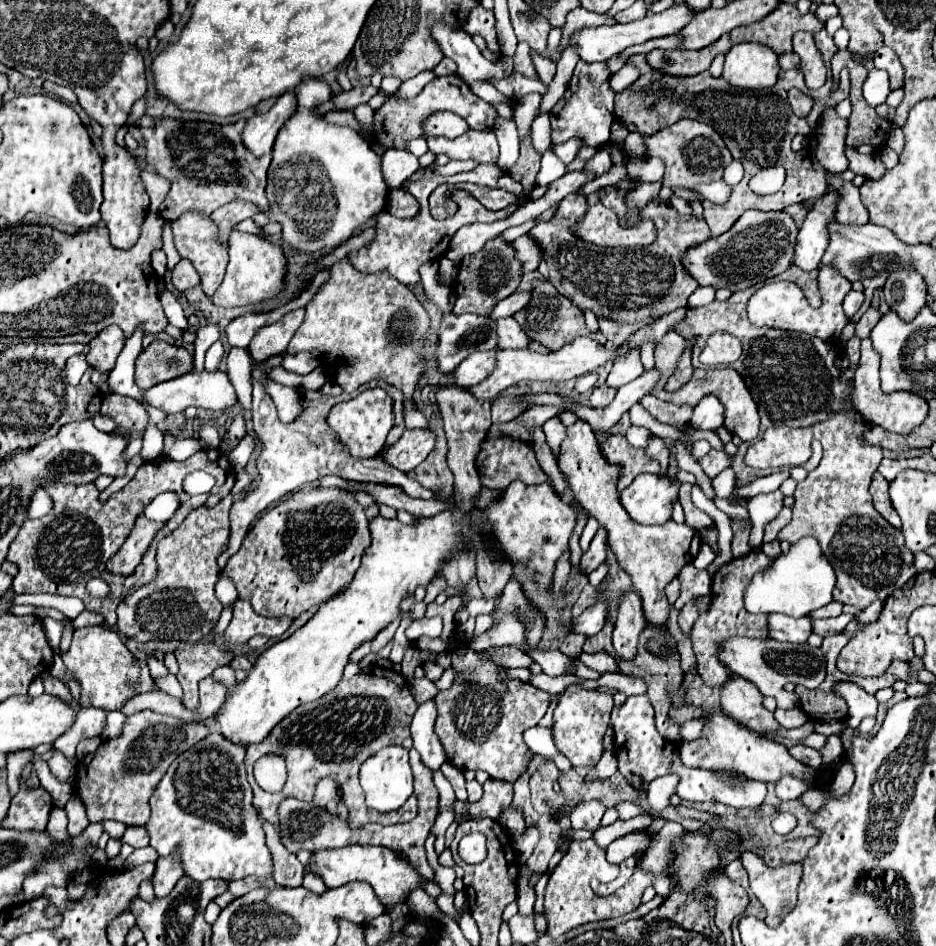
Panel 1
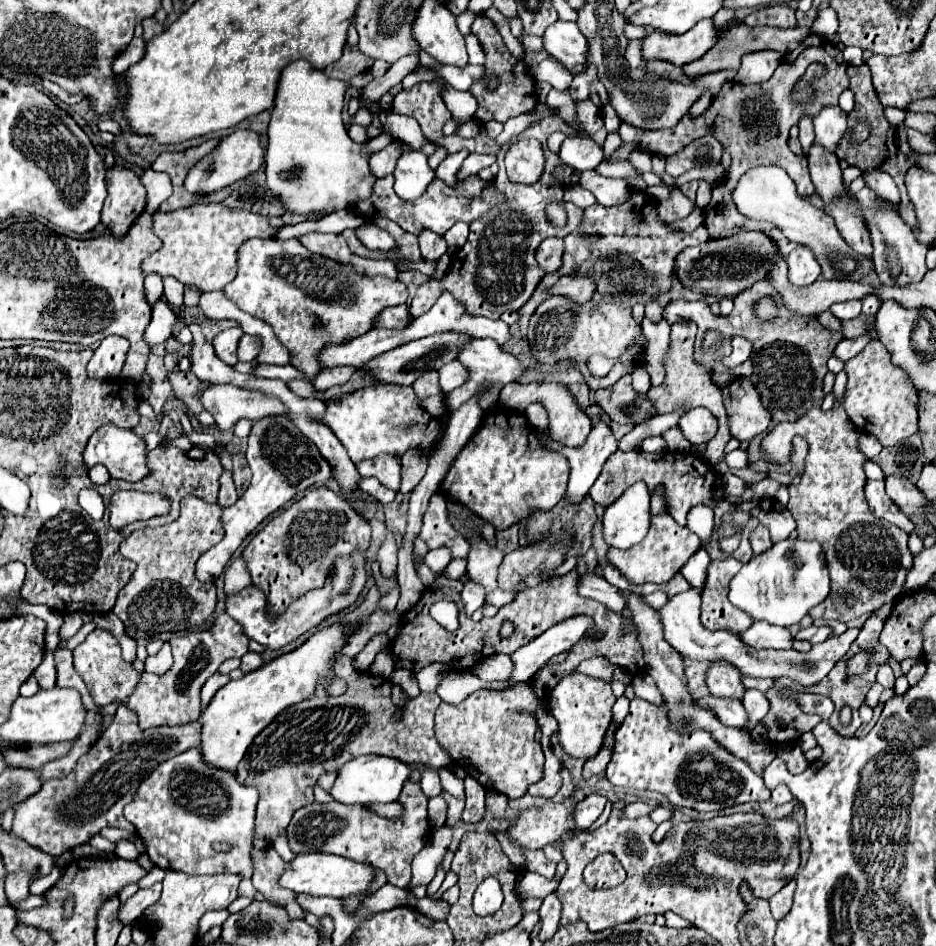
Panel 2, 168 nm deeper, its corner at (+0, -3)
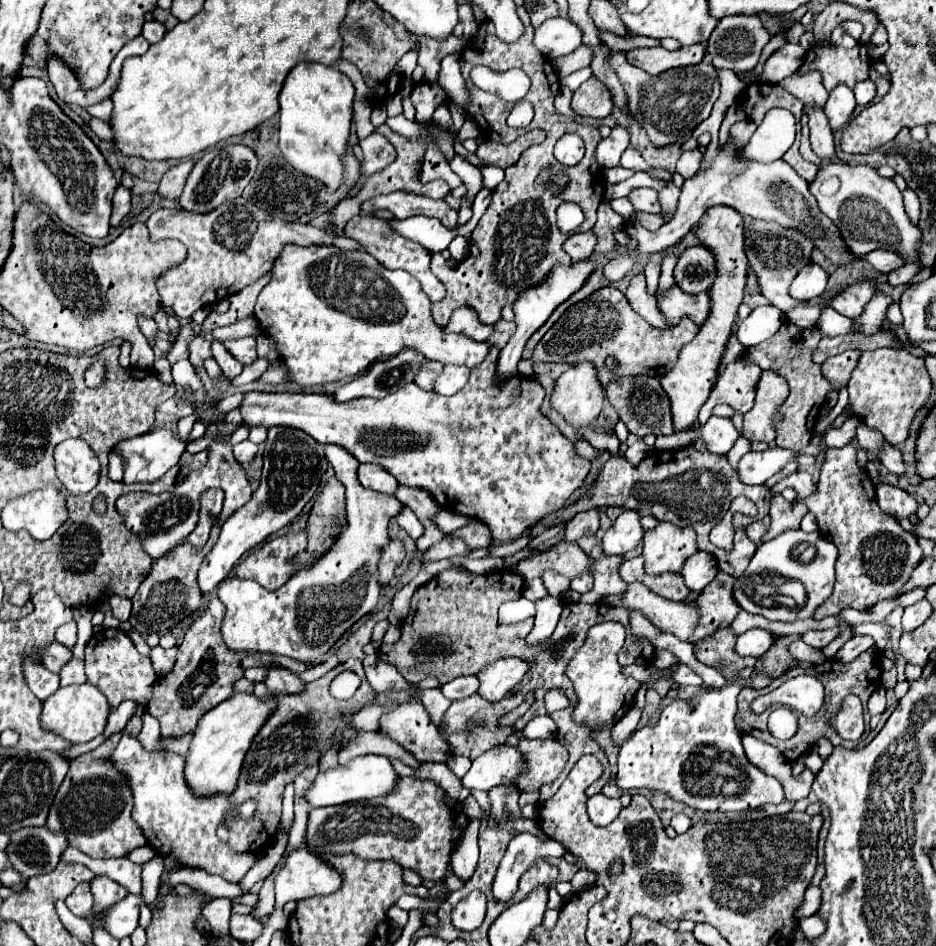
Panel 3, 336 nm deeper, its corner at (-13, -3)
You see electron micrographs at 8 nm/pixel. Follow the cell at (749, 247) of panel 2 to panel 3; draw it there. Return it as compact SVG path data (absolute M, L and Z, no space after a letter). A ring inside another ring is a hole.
M687 247L675 265L675 285L685 293L701 293L713 283L713 253L707 249Z

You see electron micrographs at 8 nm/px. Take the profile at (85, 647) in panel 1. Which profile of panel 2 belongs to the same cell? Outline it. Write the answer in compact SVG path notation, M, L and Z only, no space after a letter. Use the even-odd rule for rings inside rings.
M94 629L92 633L88 633L86 639L74 649L74 669L84 679L94 703L98 706L106 706L114 699L130 697L132 689L136 687L136 681L140 679L134 667L122 659L118 641L102 629Z

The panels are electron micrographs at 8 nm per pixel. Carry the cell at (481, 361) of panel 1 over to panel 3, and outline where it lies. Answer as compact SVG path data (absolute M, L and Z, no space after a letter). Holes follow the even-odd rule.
M445 365L437 381L433 383L433 391L439 395L455 395L467 383L469 373L471 371L465 369L463 365Z

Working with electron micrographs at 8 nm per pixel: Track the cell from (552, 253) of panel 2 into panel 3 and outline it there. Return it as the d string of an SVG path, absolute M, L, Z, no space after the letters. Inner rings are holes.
M593 231L573 233L573 235L565 241L563 249L571 255L573 261L579 261L581 257L589 257L589 255L593 255L593 251L595 251L595 243L597 243L597 235L595 235Z

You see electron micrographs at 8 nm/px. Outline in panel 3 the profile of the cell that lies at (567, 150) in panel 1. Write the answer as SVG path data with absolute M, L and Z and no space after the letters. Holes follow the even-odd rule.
M615 127L607 139L597 145L597 163L601 169L615 167L619 163L621 153L629 147L629 133L625 127Z

